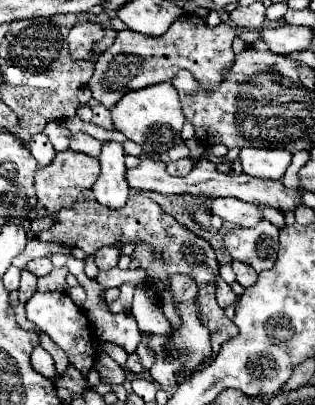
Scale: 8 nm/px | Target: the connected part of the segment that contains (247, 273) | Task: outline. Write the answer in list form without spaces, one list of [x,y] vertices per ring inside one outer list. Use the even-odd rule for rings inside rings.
[[[232,261],[232,269],[234,269],[234,273],[236,273],[236,281],[238,281],[242,287],[250,287],[250,285],[254,285],[256,279],[258,279],[258,273],[256,273],[250,265],[246,265],[246,263],[242,263],[242,261]]]

